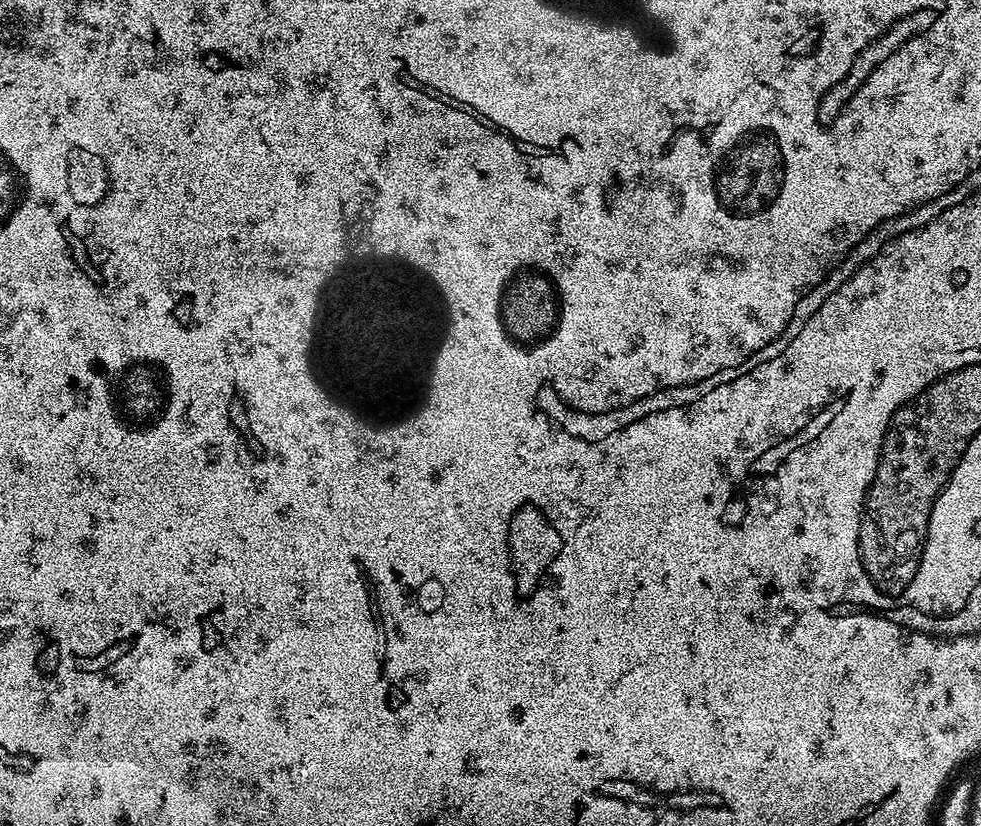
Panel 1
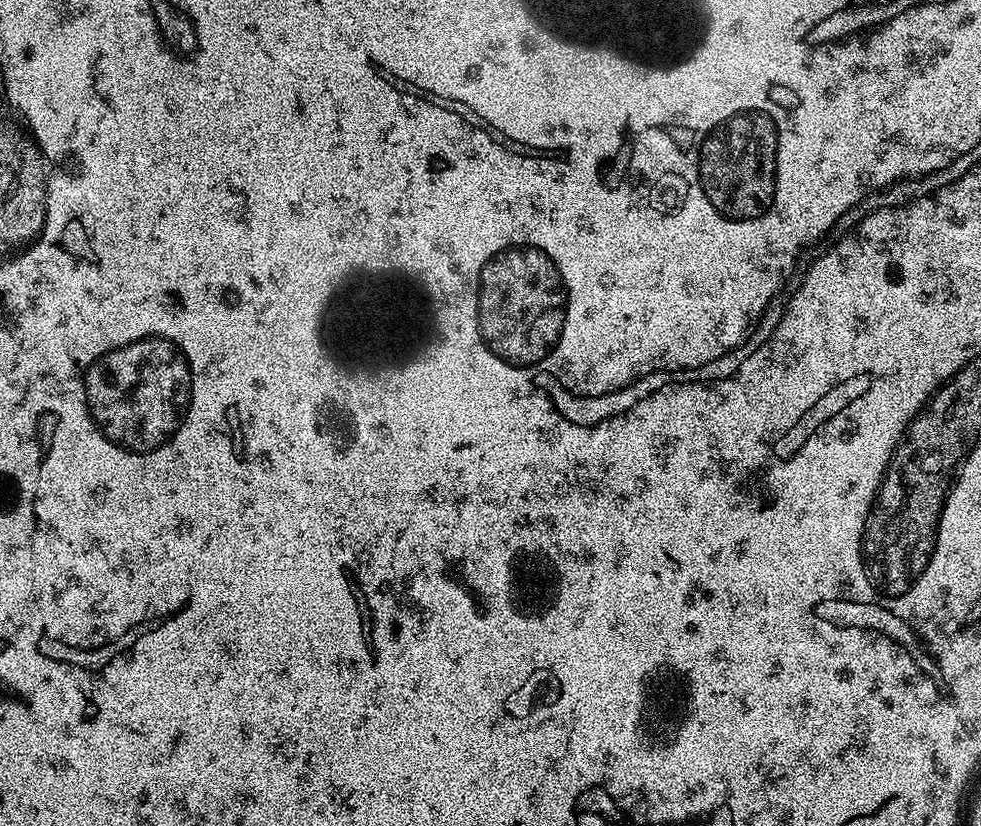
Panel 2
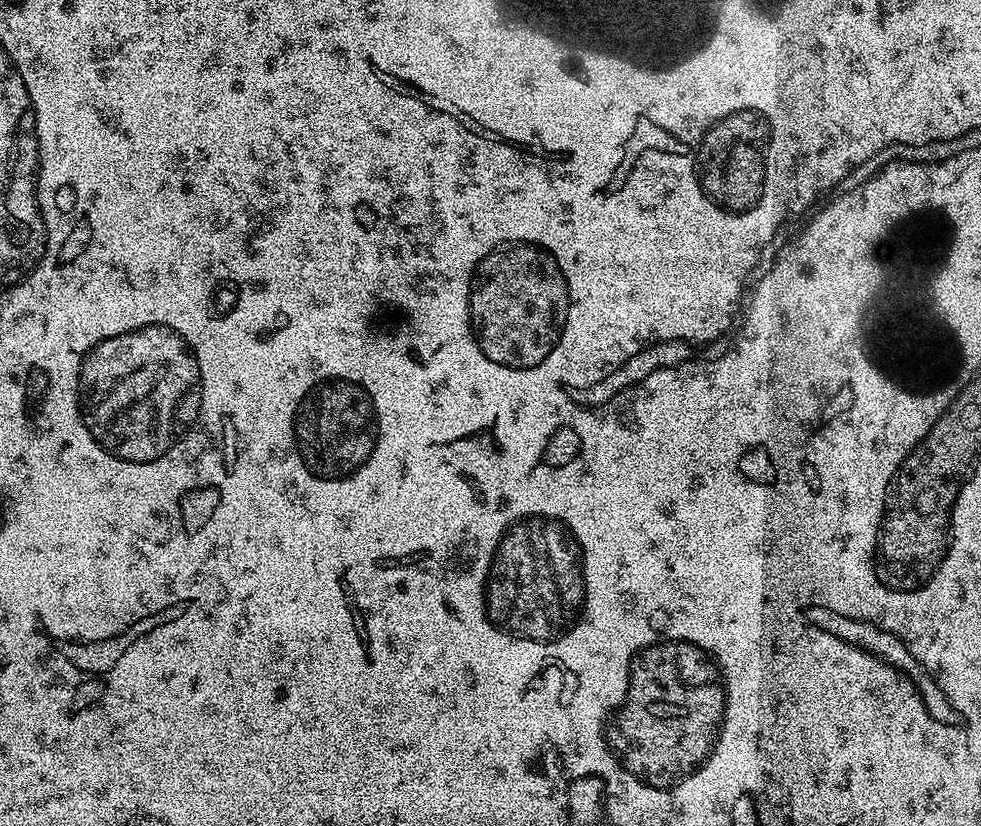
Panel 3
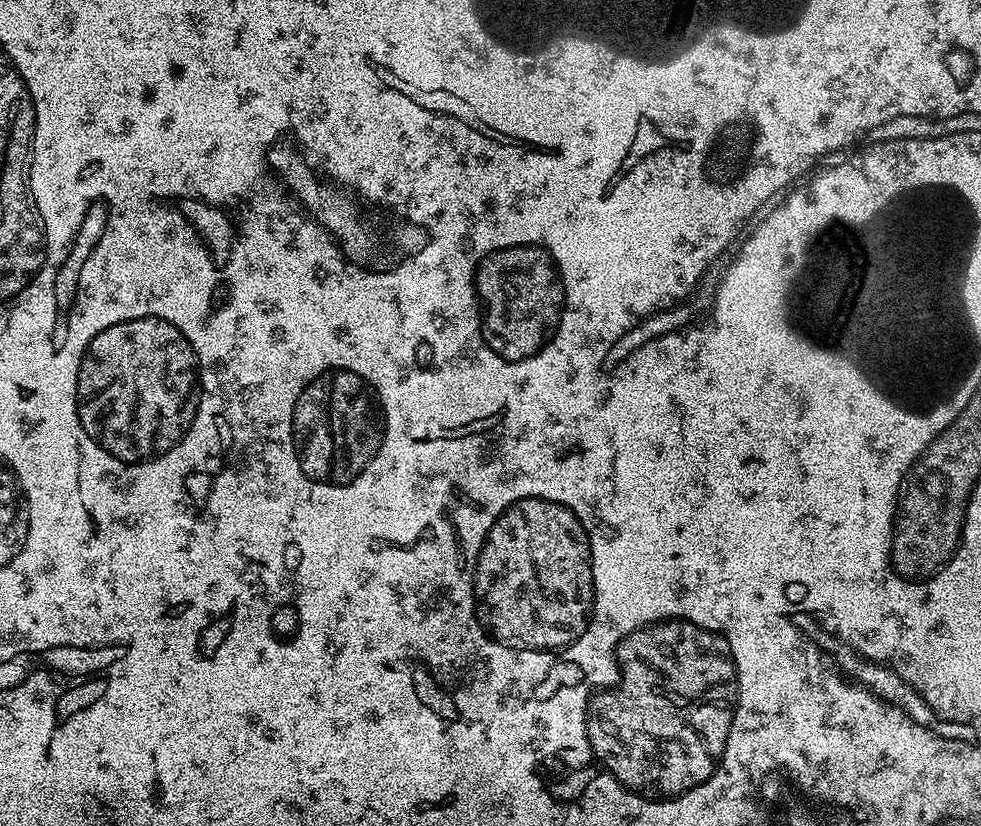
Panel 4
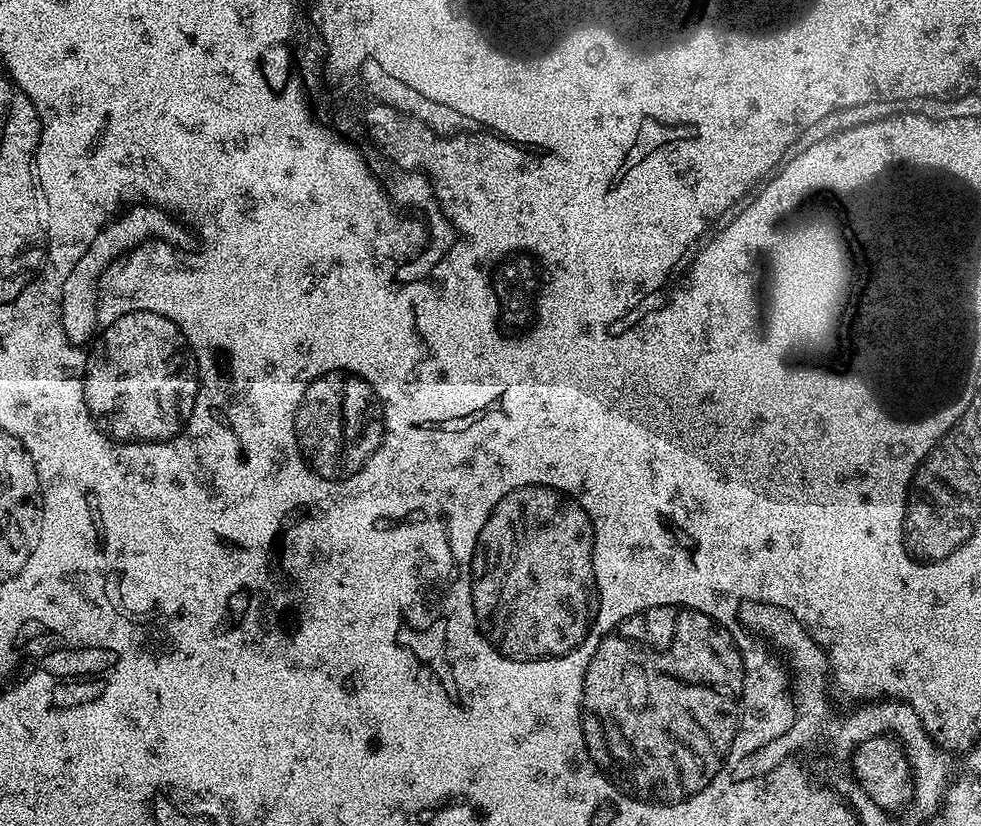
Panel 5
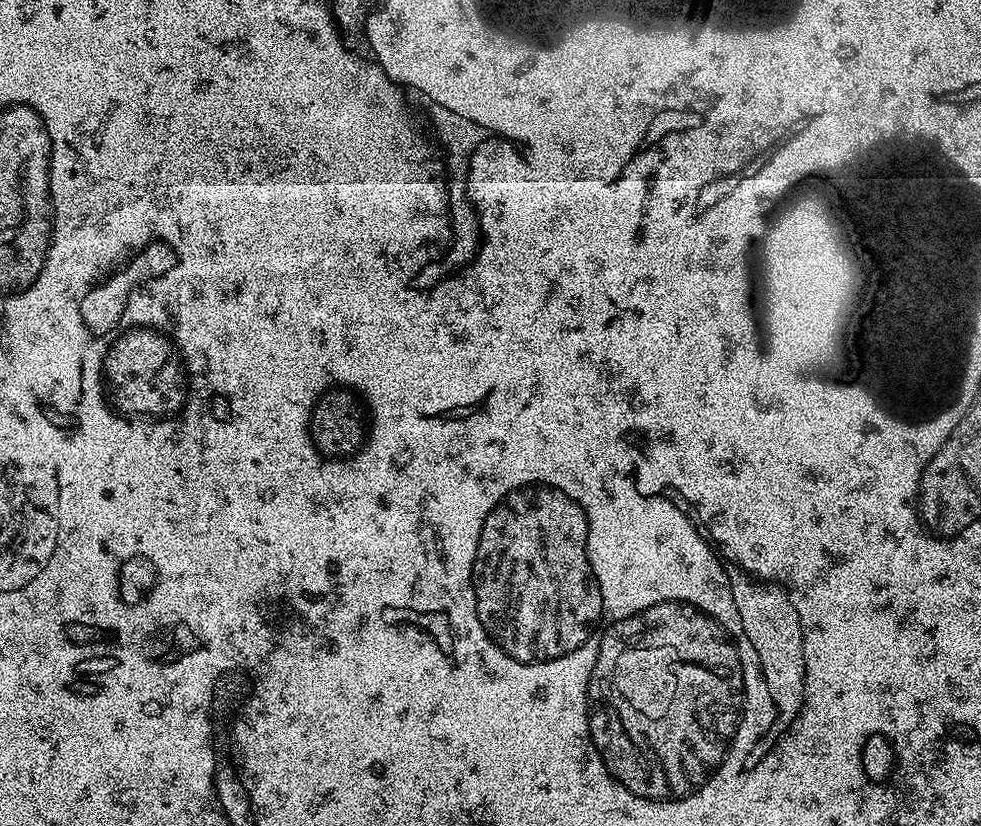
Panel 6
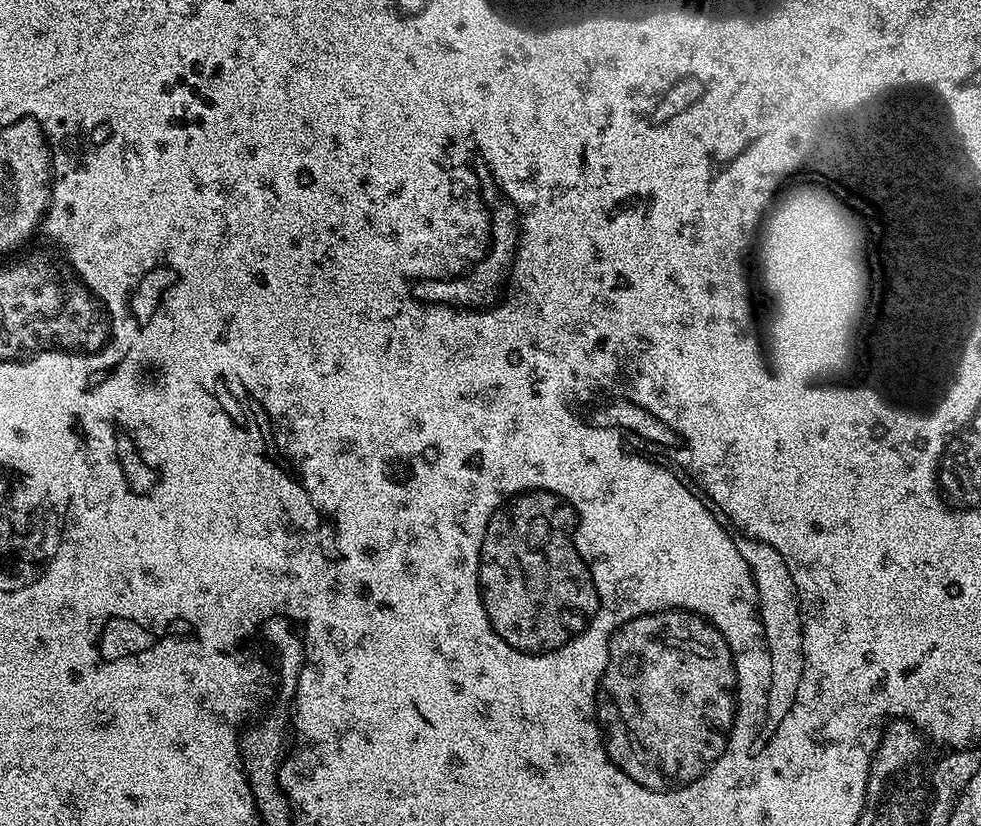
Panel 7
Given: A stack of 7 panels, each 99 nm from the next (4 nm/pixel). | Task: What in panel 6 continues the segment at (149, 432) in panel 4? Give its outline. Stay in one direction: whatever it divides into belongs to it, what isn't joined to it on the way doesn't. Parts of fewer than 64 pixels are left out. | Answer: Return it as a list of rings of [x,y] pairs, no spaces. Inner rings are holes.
[[[133,326],[121,331],[108,345],[108,352],[104,355],[104,383],[107,395],[110,397],[110,404],[115,411],[129,418],[172,418],[183,413],[188,401],[188,377],[184,366],[184,360],[180,356],[180,351],[176,349],[176,341],[171,336],[157,330],[152,326]]]

